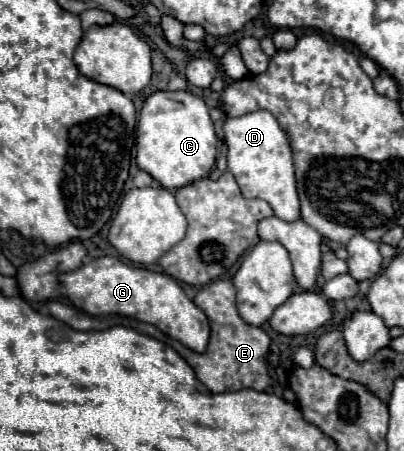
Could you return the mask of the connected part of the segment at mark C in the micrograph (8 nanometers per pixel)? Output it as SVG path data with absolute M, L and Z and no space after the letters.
M155 92L141 108L137 124L137 166L149 172L163 188L177 190L207 178L215 166L217 134L207 104L191 92Z

